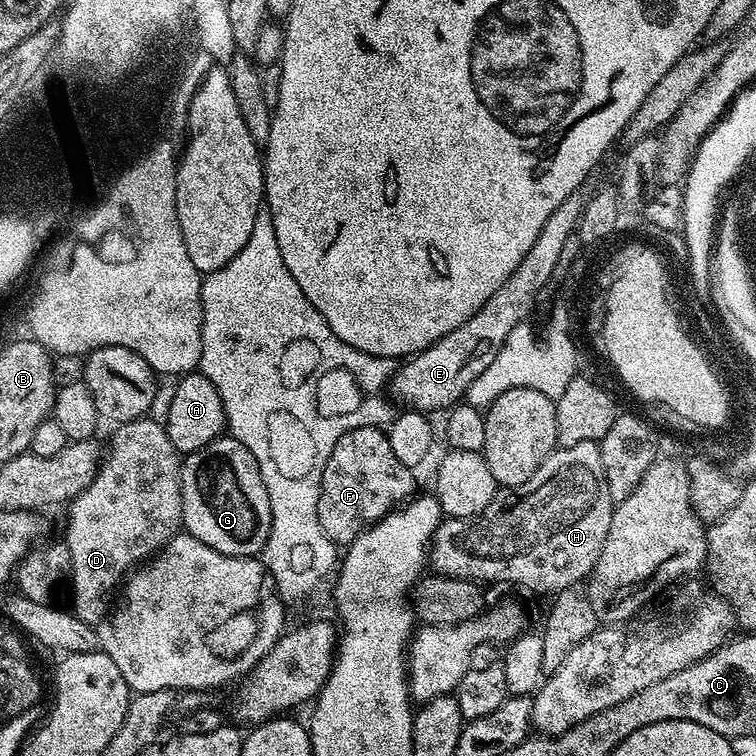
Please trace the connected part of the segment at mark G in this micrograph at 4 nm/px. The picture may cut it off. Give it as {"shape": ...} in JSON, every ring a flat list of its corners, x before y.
{"shape":[[221,434,204,448,187,453,180,465,183,531,224,556,259,557,270,534,270,498,258,462,242,442]]}

